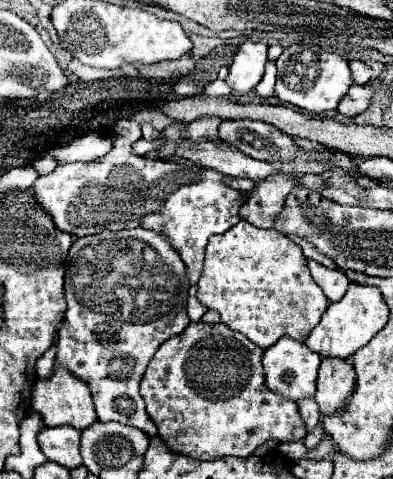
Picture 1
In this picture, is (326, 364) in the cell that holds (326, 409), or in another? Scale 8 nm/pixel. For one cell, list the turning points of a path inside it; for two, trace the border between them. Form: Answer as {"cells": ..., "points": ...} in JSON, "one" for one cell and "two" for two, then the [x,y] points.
{"cells":"one","points":[[326,384]]}

